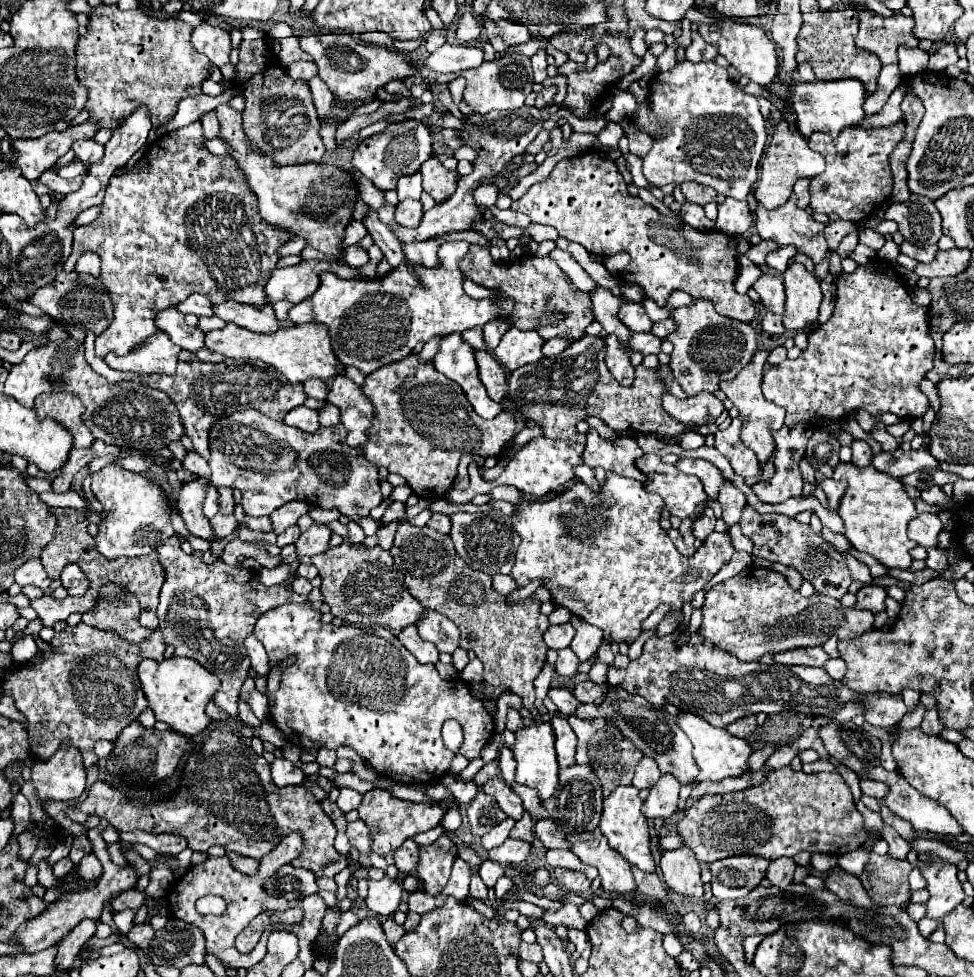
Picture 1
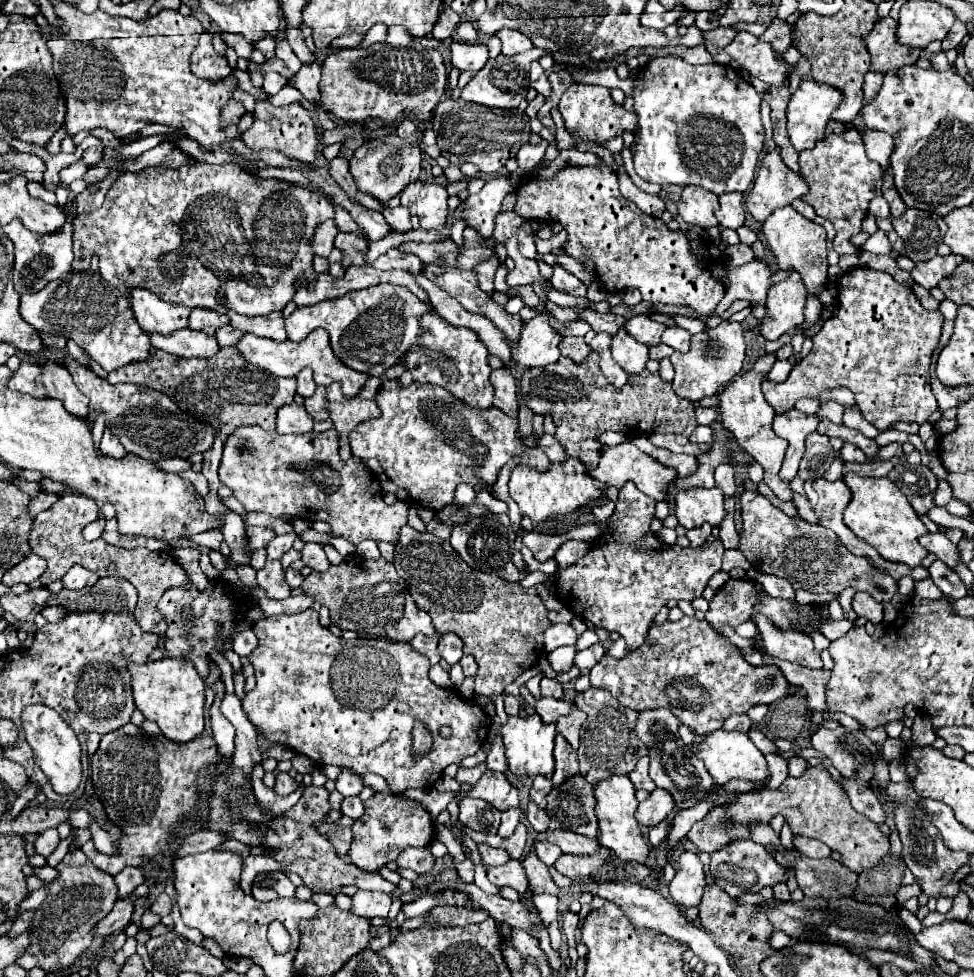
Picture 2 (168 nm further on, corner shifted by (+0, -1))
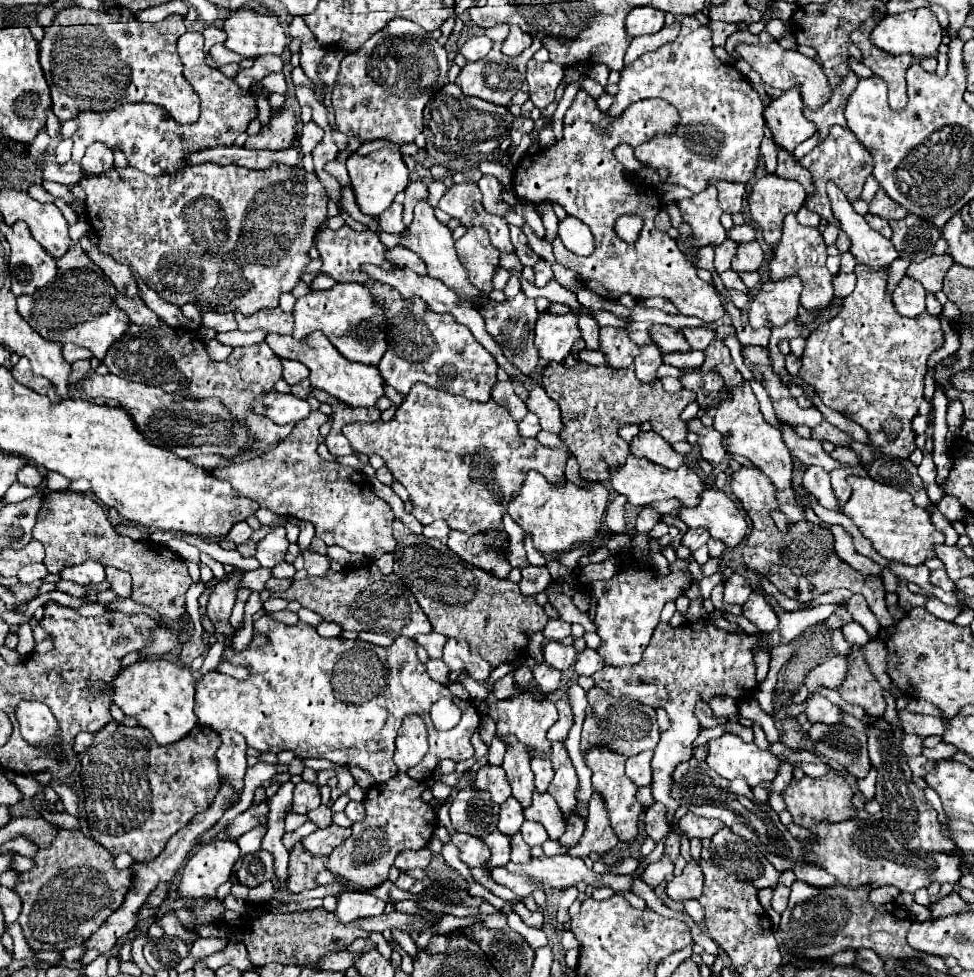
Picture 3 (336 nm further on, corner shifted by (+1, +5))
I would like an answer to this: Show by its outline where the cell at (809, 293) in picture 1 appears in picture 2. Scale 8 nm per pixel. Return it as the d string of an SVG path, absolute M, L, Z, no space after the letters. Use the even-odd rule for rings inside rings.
M790 272L790 276L774 284L772 290L768 290L766 300L766 316L760 324L760 334L766 340L778 340L788 330L800 326L804 322L804 302L808 298L808 292L804 288L804 282L796 272Z

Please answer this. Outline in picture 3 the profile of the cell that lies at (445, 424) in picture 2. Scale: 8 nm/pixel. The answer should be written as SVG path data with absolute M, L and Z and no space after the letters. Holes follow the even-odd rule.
M423 382L415 384L411 392L403 398L395 416L389 422L377 420L371 424L353 422L343 428L343 434L351 442L353 450L359 454L379 454L393 478L401 482L413 502L413 516L421 524L431 524L443 520L453 530L475 534L479 530L503 530L503 514L511 494L521 486L529 470L541 472L549 482L559 482L565 478L567 450L543 446L539 440L527 440L519 436L517 422L513 416L497 402L473 402L463 396L449 394L445 390L435 390Z

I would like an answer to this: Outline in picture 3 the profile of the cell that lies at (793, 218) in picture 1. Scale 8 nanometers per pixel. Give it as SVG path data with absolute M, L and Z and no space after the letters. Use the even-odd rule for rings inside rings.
M795 212L787 214L787 218L783 222L781 240L777 242L773 258L769 262L771 280L779 280L779 278L787 278L787 276L799 276L803 282L801 306L805 306L807 310L825 308L833 300L833 284L831 284L833 276L825 268L825 260L827 260L827 252L825 252L825 242L823 242L821 232L813 226L801 226L797 222Z

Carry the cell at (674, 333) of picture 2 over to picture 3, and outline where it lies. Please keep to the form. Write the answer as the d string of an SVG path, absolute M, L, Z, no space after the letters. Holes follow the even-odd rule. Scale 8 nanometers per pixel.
M703 326L703 328L681 328L679 332L685 336L691 350L705 350L711 344L711 340L715 338L715 330L707 328L707 326Z

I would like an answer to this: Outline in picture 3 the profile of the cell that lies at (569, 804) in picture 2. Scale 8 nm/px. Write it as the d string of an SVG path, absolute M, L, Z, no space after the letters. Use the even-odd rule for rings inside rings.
M575 810L573 814L569 814L569 822L567 822L567 832L563 834L563 838L559 838L565 846L571 846L575 842L579 842L579 838L583 836L585 832L585 818L579 816L579 812Z

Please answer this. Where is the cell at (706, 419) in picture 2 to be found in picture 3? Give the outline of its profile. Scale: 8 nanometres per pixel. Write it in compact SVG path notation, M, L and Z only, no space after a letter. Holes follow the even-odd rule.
M699 418L689 420L689 430L699 434L699 450L701 450L701 456L703 456L713 468L721 468L721 464L725 462L727 452L725 452L723 444L721 444L719 434L715 434L713 428L705 428Z

